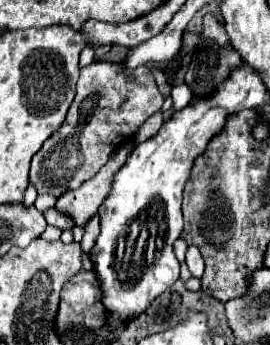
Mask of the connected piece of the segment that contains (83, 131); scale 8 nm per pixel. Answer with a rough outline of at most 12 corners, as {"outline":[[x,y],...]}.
{"outline":[[146,66],[80,68],[30,182],[56,196],[98,174],[162,108]]}

